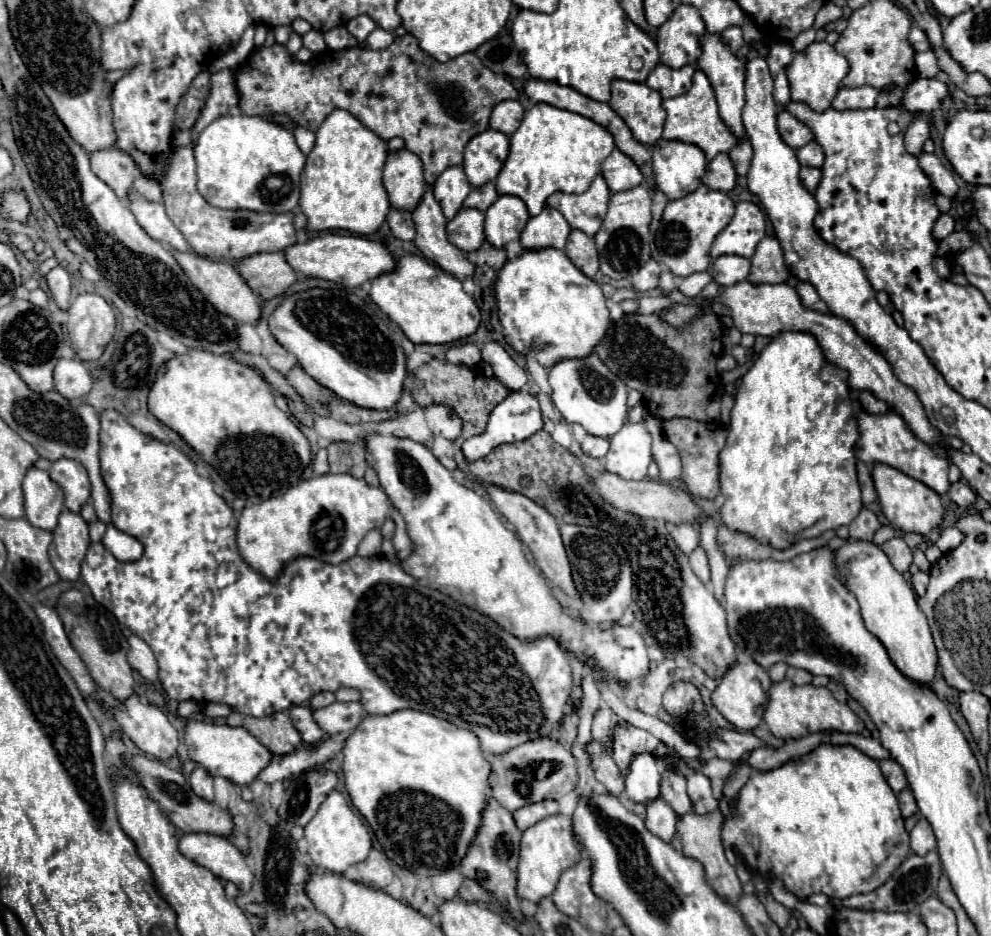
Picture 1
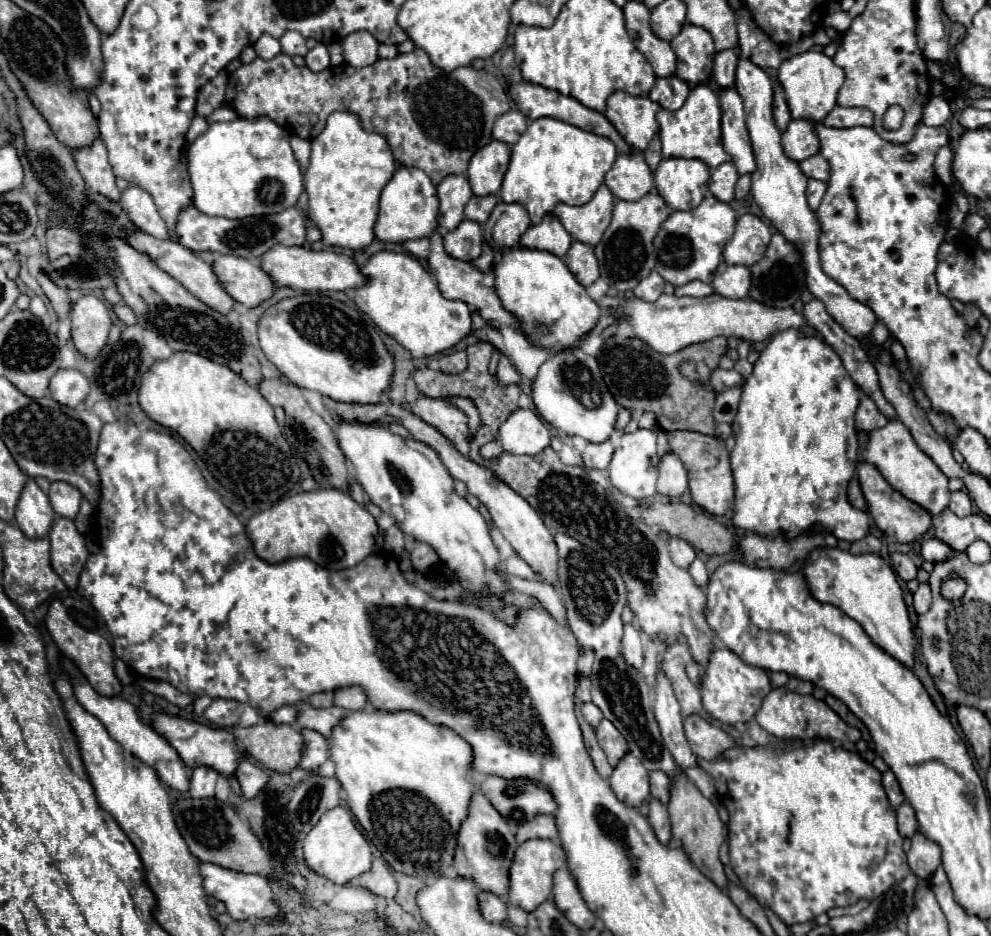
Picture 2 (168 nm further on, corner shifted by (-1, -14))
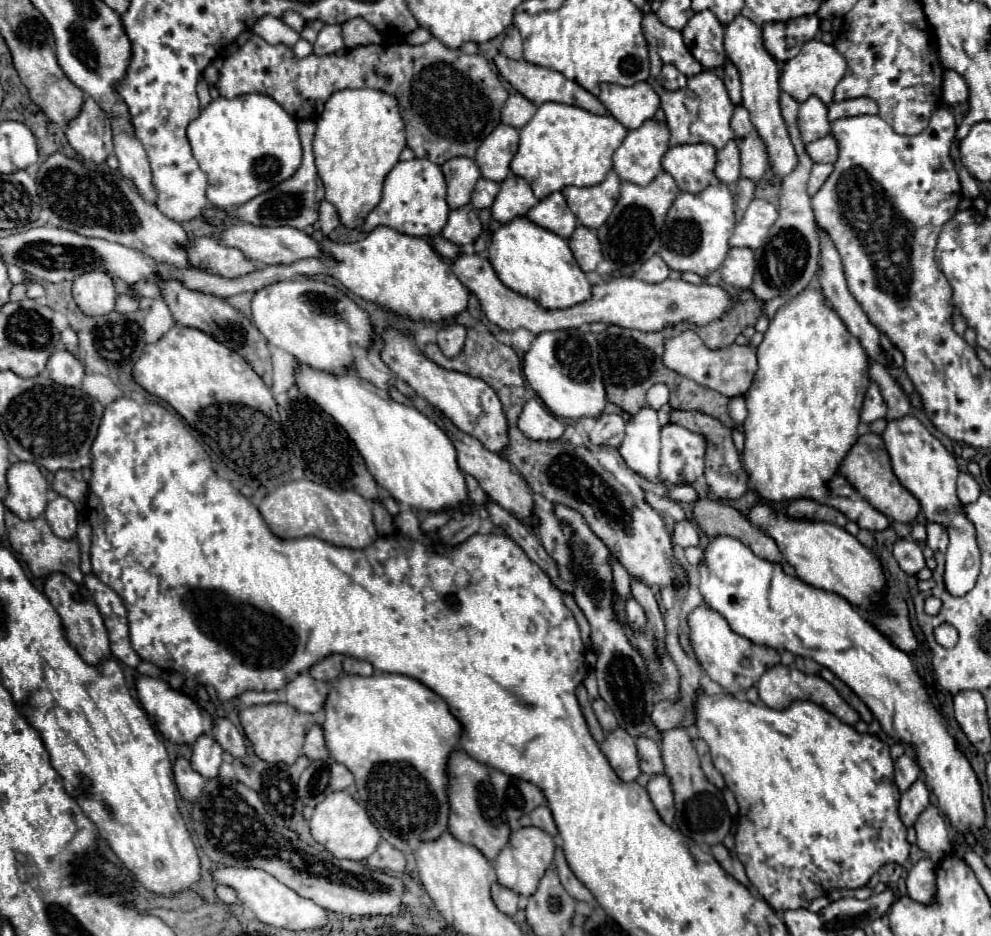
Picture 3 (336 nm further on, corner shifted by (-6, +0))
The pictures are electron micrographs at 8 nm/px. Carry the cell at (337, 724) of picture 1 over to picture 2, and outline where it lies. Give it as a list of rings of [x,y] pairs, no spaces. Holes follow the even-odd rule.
[[[300,702],[298,708],[300,708],[300,712],[302,712],[300,718],[296,720],[298,728],[316,730],[316,732],[320,732],[324,738],[330,738],[330,736],[332,736],[332,728],[334,728],[336,724],[340,724],[340,720],[348,714],[344,708],[336,708],[336,706],[316,710],[316,708],[308,706],[308,702]]]

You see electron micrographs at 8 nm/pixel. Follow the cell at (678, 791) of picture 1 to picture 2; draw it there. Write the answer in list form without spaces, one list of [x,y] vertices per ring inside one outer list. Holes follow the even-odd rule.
[[[660,770],[650,772],[650,794],[652,794],[652,798],[658,798],[662,804],[668,804],[668,788],[672,788],[672,782],[664,772],[660,772]]]

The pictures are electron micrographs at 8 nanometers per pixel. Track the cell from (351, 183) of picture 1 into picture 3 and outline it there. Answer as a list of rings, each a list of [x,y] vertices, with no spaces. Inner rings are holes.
[[[339,90],[327,102],[325,110],[317,120],[317,132],[313,140],[313,154],[319,178],[325,186],[325,200],[329,200],[347,228],[359,228],[363,218],[379,204],[381,188],[387,172],[399,162],[399,154],[405,148],[405,124],[401,120],[399,104],[391,94],[381,90]]]

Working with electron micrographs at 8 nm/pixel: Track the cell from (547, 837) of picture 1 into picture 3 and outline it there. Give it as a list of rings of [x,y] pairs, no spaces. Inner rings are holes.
[[[533,826],[519,828],[519,830],[511,832],[507,846],[499,852],[499,856],[493,862],[495,872],[497,872],[497,880],[501,882],[501,886],[511,888],[521,896],[531,896],[531,894],[535,894],[545,870],[551,866],[553,852],[555,852],[555,842],[549,834],[545,834],[543,830],[537,830]]]

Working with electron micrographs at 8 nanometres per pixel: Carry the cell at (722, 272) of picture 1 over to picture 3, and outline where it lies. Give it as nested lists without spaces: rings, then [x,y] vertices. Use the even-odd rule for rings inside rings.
[[[731,248],[721,266],[723,280],[735,288],[749,288],[753,282],[753,274],[755,274],[753,250]]]

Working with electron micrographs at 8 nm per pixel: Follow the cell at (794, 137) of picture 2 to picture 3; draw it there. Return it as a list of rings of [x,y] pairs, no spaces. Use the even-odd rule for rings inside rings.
[[[809,98],[801,104],[797,122],[805,144],[819,140],[831,132],[831,122],[827,120],[827,106],[819,98]]]

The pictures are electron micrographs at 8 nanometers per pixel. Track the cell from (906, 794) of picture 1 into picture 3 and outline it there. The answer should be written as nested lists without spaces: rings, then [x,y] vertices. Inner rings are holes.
[[[917,778],[917,782],[913,782],[913,786],[909,786],[909,790],[905,790],[905,794],[901,794],[899,816],[907,828],[911,828],[915,824],[917,816],[923,812],[923,808],[929,804],[929,800],[931,800],[929,790],[927,790],[923,778]]]

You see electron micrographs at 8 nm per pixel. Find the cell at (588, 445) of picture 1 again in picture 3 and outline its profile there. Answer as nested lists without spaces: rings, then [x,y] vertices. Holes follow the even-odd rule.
[[[601,414],[589,438],[593,444],[605,444],[617,448],[625,436],[625,422],[619,414]]]

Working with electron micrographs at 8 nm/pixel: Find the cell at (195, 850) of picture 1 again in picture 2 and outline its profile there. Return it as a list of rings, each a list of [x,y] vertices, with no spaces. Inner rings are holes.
[[[200,864],[202,878],[206,882],[206,894],[222,900],[228,908],[228,914],[236,920],[244,918],[276,918],[280,916],[280,906],[276,904],[270,886],[262,876],[256,874],[244,874],[244,872],[232,872],[230,868],[220,868],[218,864]]]

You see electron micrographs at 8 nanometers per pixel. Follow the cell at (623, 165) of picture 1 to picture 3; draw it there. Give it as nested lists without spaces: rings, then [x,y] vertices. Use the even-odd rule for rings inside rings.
[[[649,118],[641,128],[629,130],[623,144],[613,154],[613,170],[621,180],[649,184],[661,172],[661,158],[669,148],[669,128],[665,122]]]

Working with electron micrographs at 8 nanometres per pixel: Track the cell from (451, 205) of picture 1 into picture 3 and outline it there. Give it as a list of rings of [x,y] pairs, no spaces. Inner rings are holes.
[[[465,156],[451,158],[443,166],[443,174],[447,180],[447,204],[449,208],[461,208],[469,202],[475,182],[481,178],[479,166]]]

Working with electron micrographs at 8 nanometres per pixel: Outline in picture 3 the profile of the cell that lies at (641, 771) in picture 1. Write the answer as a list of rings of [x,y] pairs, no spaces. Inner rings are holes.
[[[617,728],[605,736],[605,742],[599,744],[601,752],[609,760],[611,768],[623,782],[633,782],[641,770],[639,770],[639,756],[635,748],[635,738],[625,734],[625,730]]]

